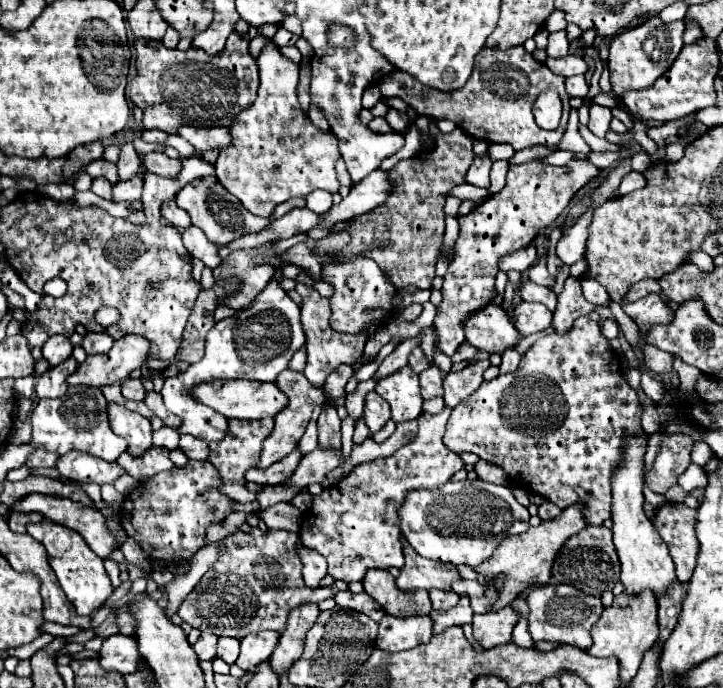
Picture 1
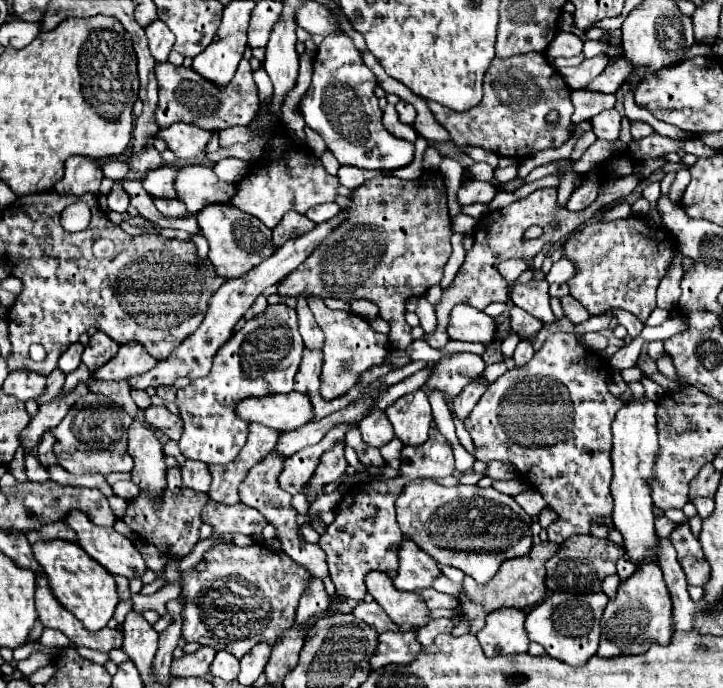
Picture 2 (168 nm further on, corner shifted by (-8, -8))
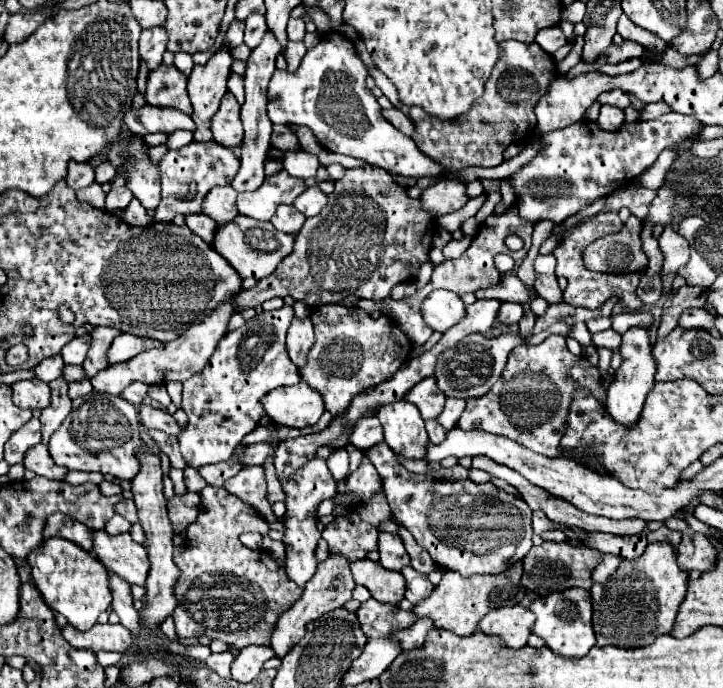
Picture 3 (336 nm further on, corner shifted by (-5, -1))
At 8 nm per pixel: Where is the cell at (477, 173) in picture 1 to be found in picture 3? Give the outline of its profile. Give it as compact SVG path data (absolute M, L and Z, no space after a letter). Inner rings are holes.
M441 179L423 191L423 195L421 195L423 207L427 207L427 211L431 211L431 215L435 215L435 219L439 219L441 215L457 211L459 207L463 207L469 201L465 189L467 189L467 185L461 181Z

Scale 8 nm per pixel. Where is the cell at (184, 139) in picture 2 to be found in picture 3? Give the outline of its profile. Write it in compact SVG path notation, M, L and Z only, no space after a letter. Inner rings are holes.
M145 105L141 109L131 109L125 115L125 125L131 133L143 137L147 133L165 133L171 135L177 129L195 131L195 123L189 115L183 115L181 111L163 111L163 107L151 107Z

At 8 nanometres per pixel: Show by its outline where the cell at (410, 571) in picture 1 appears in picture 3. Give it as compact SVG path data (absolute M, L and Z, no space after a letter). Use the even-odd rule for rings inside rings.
M393 533L379 535L379 555L381 555L379 563L389 571L401 571L411 563L401 537Z

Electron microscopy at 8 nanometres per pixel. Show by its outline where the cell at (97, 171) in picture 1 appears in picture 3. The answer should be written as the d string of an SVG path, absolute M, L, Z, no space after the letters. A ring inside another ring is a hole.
M191 213L191 215L185 215L185 223L193 233L197 233L205 243L211 245L211 237L215 235L215 227L217 227L217 223L211 217L203 213Z

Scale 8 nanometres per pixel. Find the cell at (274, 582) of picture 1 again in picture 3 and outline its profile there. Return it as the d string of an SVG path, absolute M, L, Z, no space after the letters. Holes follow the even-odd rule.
M207 485L201 491L203 509L199 513L197 523L187 529L185 551L179 557L175 557L175 565L181 571L181 575L175 583L175 597L177 597L177 607L173 611L175 629L181 639L199 637L199 635L207 635L209 639L221 639L227 643L229 651L233 651L233 649L239 651L249 645L269 645L271 627L275 627L275 619L303 595L303 589L299 585L291 583L285 567L279 567L279 563L275 563L275 557L269 551L249 549L249 547L241 545L239 535L237 535L237 517L229 517L237 511L233 507L225 507L225 505L247 505L247 503L243 503L235 495L227 493L225 489L217 489L211 485ZM219 575L233 575L245 583L217 583L217 579L221 579Z

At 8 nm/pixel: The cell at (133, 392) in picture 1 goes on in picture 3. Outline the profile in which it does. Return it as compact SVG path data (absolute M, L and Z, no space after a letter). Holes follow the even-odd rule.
M131 383L131 385L121 393L121 397L123 397L125 401L129 401L131 405L139 407L139 405L143 403L143 399L147 397L147 385L143 385L143 383Z

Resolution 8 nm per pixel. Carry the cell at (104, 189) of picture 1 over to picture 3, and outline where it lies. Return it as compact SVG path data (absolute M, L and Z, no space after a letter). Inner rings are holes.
M123 185L123 187L111 187L111 191L107 193L107 211L115 211L115 209L125 209L133 199L133 193Z

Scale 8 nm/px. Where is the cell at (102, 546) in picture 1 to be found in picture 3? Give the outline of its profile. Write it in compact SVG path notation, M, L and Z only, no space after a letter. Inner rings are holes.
M93 529L93 553L115 575L131 585L145 585L149 573L149 557L143 545L135 543L129 533L109 535L103 529Z

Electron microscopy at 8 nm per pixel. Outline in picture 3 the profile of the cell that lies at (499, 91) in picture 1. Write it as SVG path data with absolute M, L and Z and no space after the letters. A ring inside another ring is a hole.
M505 41L499 45L499 61L493 67L483 95L471 105L467 115L445 121L429 117L421 107L411 107L409 117L415 123L415 143L419 149L445 169L463 167L495 167L503 159L503 151L511 143L527 141L537 127L535 105L541 93L549 91L549 85L557 77L557 65L537 43Z

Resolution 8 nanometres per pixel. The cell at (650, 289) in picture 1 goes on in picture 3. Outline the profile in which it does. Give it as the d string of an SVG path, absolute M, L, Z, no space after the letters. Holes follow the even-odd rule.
M667 225L661 233L659 247L663 253L663 273L677 273L689 261L689 243L673 229L673 225Z

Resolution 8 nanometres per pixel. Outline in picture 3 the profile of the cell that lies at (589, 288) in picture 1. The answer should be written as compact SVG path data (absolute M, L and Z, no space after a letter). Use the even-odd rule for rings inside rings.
M631 327L627 333L623 333L623 343L621 343L621 357L623 357L623 365L615 371L615 381L607 387L607 411L611 415L611 419L623 427L633 427L637 425L641 411L643 411L643 403L647 393L653 389L655 385L655 361L651 355L651 347L649 347L649 335L643 327Z

